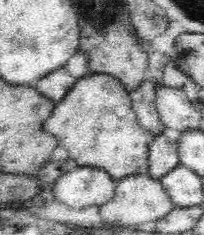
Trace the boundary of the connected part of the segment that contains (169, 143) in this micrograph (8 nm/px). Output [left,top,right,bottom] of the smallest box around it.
[148,127,180,181]

